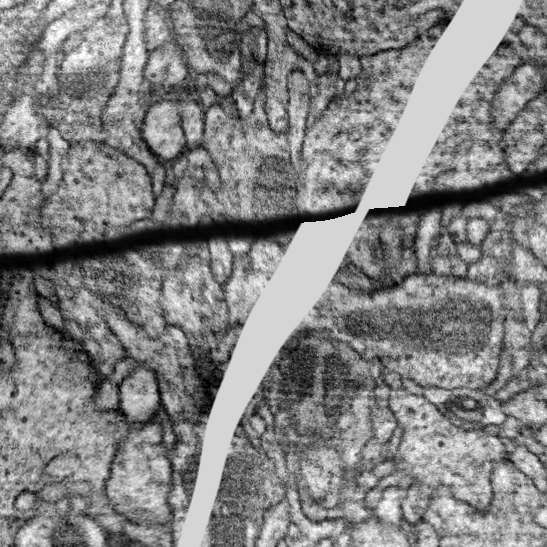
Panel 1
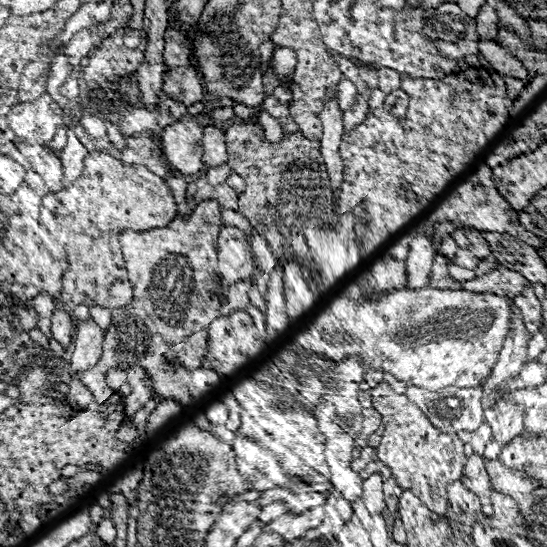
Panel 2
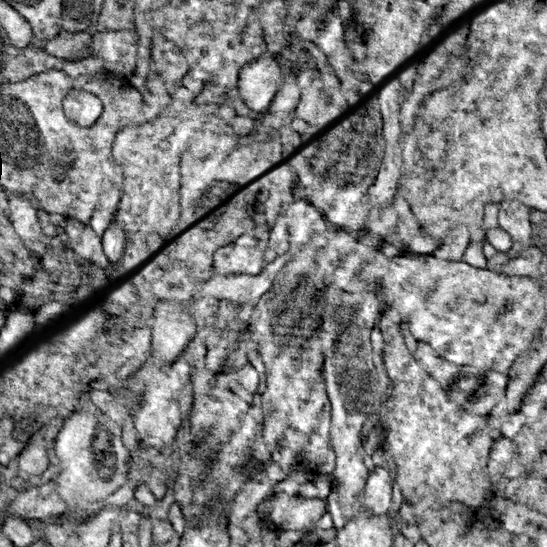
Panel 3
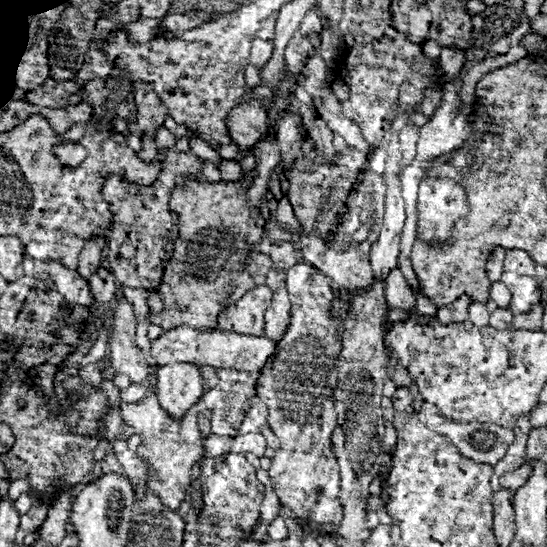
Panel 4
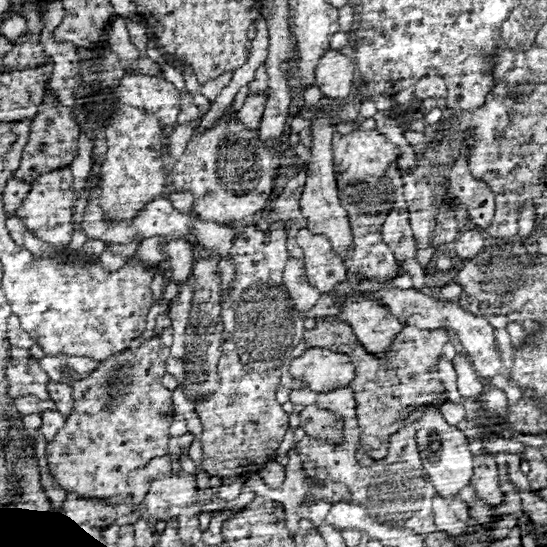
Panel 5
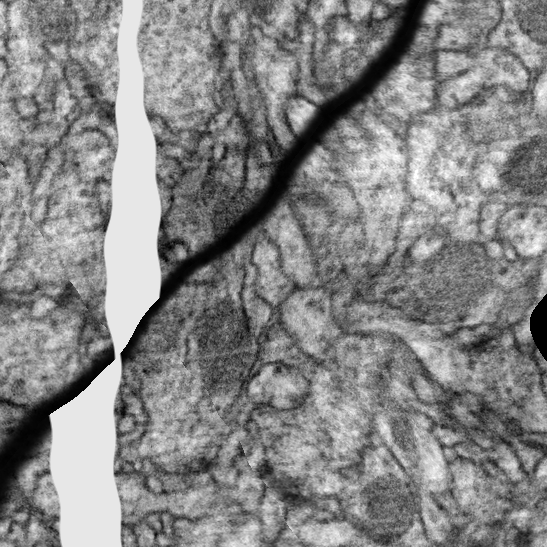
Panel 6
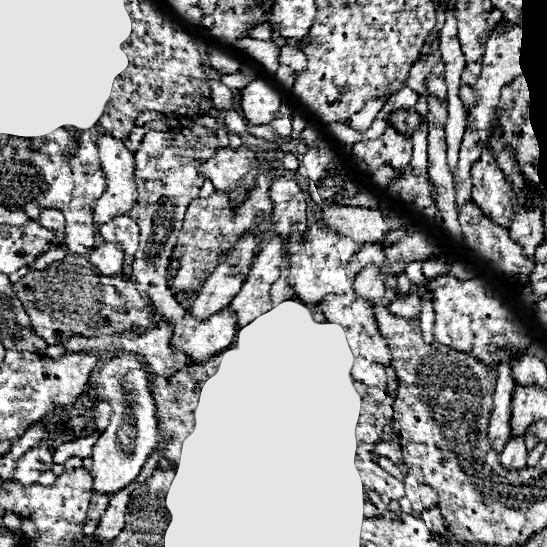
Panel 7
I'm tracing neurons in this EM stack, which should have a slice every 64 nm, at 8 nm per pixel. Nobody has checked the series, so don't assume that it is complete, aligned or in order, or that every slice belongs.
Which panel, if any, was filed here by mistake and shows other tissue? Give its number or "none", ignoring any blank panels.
none

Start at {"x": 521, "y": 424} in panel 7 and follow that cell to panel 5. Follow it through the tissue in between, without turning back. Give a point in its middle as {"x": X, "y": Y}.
{"x": 25, "y": 378}

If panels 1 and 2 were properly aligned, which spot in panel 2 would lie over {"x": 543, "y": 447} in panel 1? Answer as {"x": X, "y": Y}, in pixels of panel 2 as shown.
{"x": 499, "y": 466}

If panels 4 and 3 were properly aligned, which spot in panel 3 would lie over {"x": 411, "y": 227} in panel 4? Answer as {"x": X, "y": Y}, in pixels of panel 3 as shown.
{"x": 409, "y": 167}

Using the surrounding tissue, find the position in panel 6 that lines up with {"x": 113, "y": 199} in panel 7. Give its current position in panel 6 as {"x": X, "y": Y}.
{"x": 431, "y": 183}

